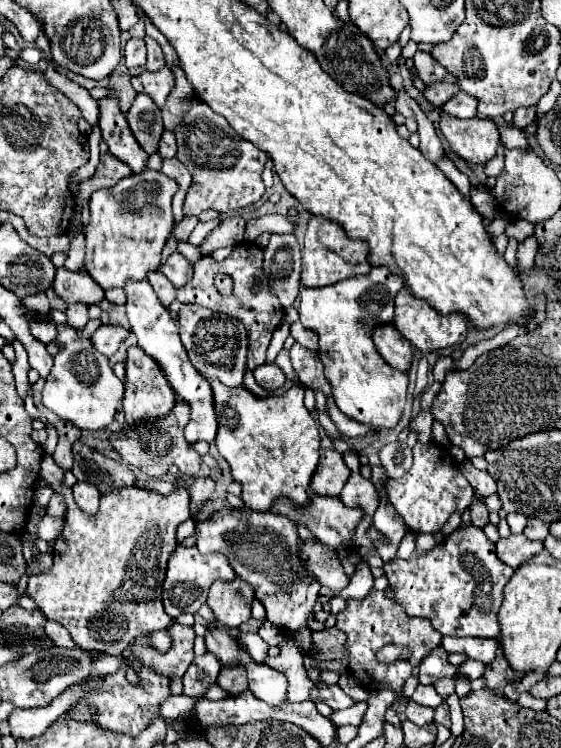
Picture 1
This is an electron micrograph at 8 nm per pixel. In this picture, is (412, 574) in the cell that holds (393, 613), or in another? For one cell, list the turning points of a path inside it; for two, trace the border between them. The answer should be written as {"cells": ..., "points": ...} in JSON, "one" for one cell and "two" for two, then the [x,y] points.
{"cells":"two","points":[[394,600],[403,607],[403,610],[409,616],[428,618],[433,628],[440,632],[442,637]]}

